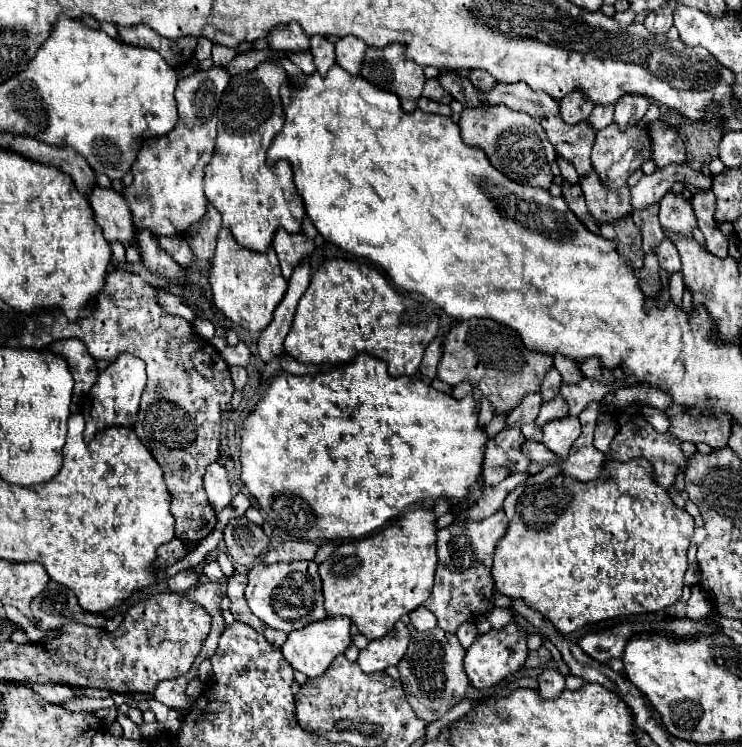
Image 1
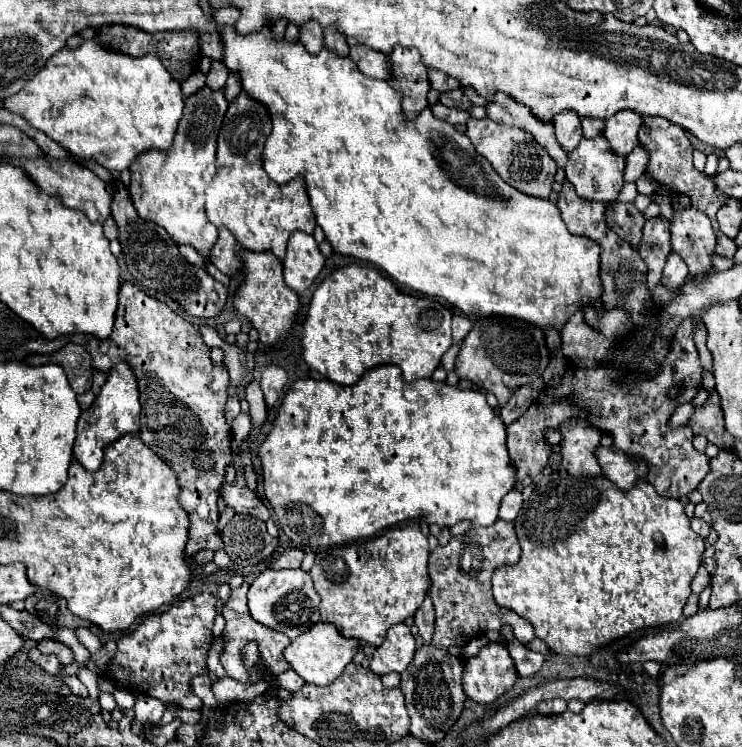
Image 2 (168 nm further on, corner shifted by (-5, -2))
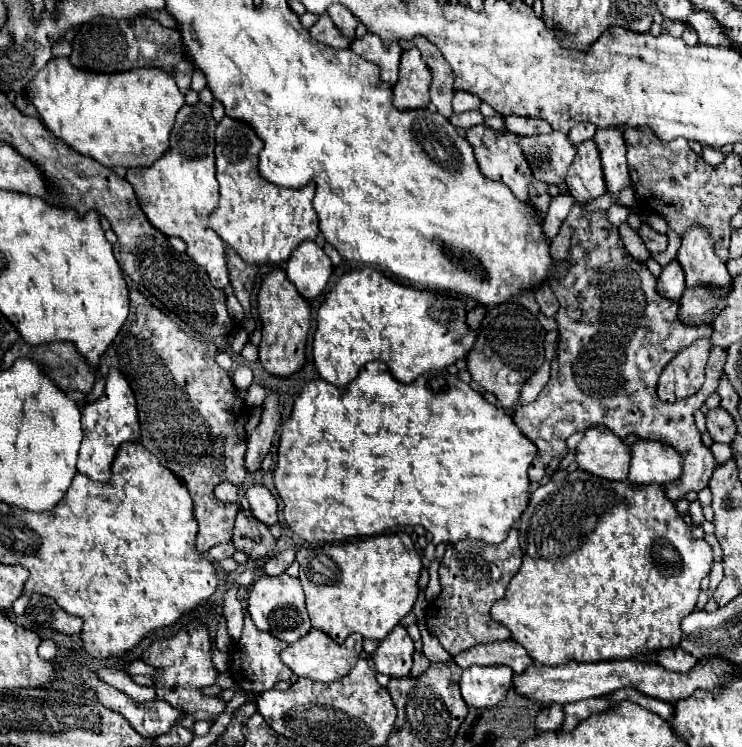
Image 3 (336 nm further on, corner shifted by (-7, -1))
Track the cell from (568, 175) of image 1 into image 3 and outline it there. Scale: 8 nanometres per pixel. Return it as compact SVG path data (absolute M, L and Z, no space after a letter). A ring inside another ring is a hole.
M510 116L506 120L508 130L510 132L516 132L516 134L536 134L534 122L536 122L534 118L518 118L518 116Z

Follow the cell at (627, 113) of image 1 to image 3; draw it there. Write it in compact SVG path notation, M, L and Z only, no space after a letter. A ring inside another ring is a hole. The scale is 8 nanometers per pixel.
M598 128L596 136L592 138L598 146L606 192L610 196L618 196L624 188L632 188L632 180L628 176L626 166L626 148L624 138L620 136L620 128Z

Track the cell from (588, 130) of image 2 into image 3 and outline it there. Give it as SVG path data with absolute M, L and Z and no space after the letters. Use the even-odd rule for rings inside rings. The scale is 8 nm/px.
M576 124L576 128L572 128L568 132L568 138L570 138L570 142L574 146L578 146L584 140L590 140L594 136L594 132L596 132L596 126L594 124Z

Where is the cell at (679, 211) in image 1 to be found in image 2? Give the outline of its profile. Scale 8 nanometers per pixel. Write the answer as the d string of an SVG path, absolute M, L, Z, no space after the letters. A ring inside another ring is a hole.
M694 207L678 209L674 211L670 233L672 249L686 261L690 275L704 273L710 267L710 255L716 247L716 235L710 219Z

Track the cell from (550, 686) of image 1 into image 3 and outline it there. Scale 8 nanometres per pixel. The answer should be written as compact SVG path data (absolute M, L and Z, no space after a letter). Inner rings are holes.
M544 708L536 718L536 728L538 730L560 730L562 720L564 720L562 708Z

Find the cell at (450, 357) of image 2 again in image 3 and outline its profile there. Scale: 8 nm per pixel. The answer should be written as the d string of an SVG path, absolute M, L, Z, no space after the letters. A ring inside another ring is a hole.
M477 306L467 314L467 324L471 330L478 331L481 327L482 320L487 313L484 306Z

